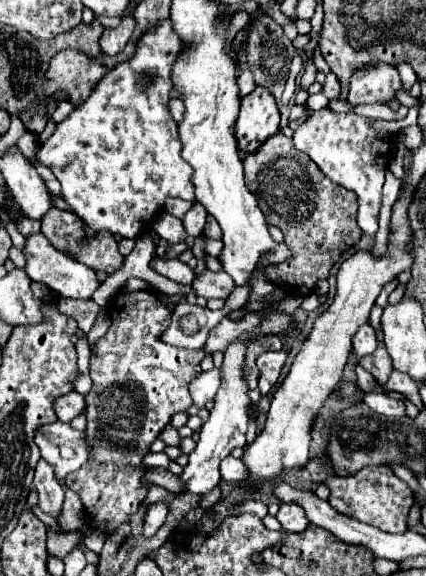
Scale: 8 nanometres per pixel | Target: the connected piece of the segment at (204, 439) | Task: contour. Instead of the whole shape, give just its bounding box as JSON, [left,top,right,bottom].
[179,312,295,494]

